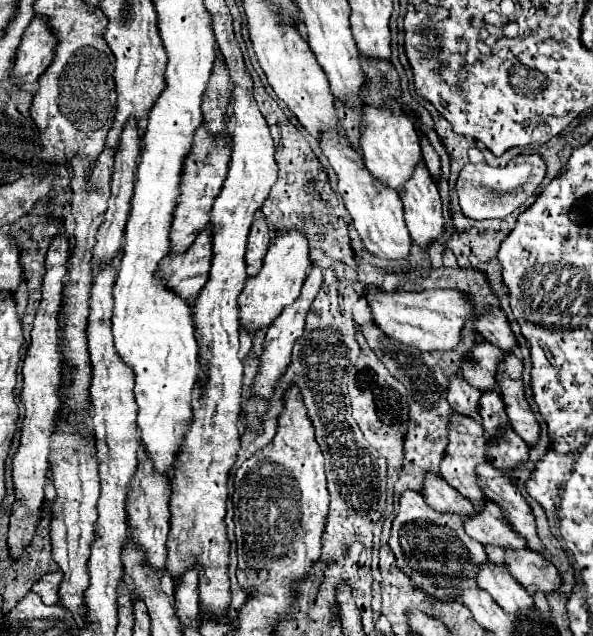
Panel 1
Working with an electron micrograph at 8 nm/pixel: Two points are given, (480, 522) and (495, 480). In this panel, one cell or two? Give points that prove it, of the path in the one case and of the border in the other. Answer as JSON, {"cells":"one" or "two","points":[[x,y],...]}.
{"cells":"two","points":[[484,496],[490,497],[499,505],[505,520],[527,542],[527,548]]}

